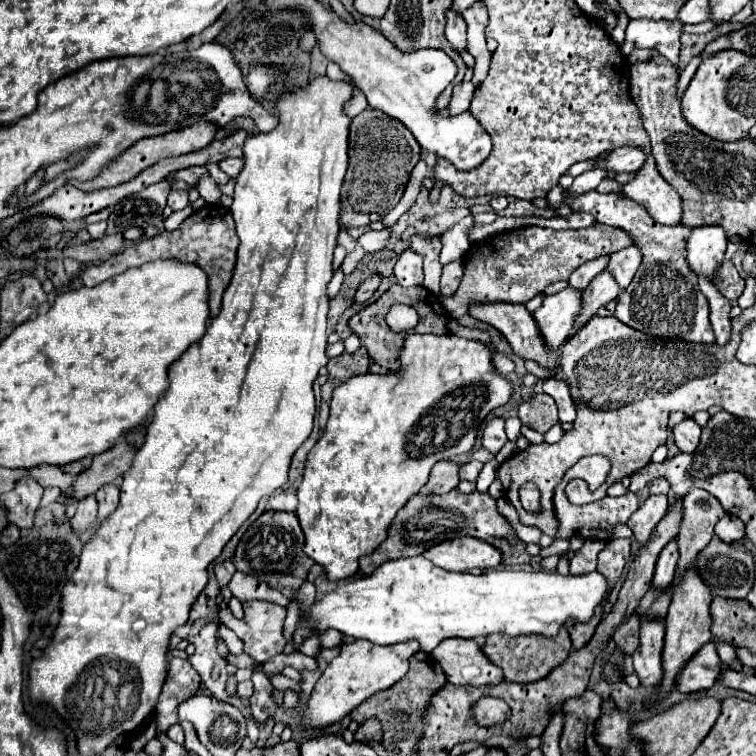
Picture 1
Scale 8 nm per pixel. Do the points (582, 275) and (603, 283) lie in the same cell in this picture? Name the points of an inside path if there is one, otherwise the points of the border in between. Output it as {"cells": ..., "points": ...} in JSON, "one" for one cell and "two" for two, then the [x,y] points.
{"cells":"two","points":[[584,290],[588,288],[589,283],[599,273],[601,273],[601,271],[604,271],[607,268]]}

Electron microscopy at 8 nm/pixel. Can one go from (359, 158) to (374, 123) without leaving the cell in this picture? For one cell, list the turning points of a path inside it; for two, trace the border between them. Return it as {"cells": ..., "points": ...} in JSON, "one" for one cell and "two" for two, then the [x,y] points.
{"cells":"one","points":[[372,141]]}

